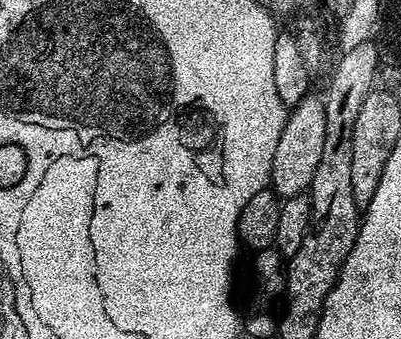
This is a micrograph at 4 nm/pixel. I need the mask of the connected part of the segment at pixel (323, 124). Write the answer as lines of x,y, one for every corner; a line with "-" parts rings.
310,94
303,98
286,115
283,134
275,145
275,158
271,158
269,184
278,197
303,196
308,193
315,178
315,169
319,167
319,158
323,158
323,138
327,134
327,114
325,98
321,94

